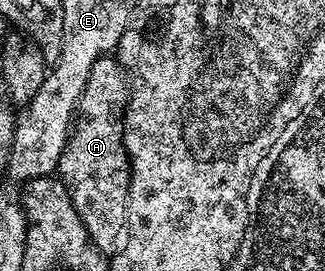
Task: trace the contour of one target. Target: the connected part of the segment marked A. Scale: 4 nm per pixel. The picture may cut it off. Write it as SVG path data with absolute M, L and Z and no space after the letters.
M114 56L98 57L79 100L71 136L59 160L58 176L81 215L89 239L104 255L116 252L127 227L127 195L131 182L131 161L123 142L123 112L127 110L129 78Z

